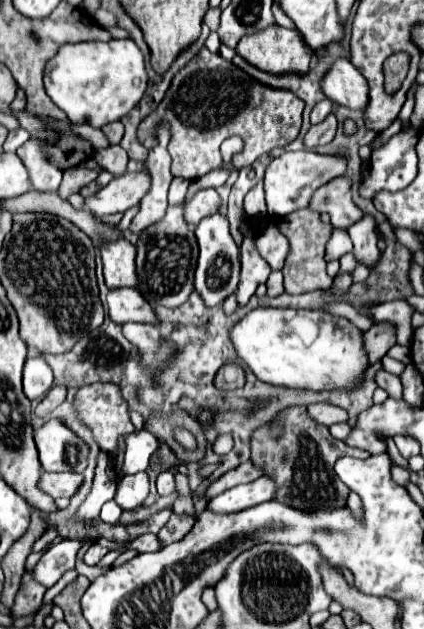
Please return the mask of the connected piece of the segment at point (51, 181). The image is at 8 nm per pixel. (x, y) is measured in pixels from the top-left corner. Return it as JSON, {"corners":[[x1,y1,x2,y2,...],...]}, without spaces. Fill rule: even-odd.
{"corners":[[29,138,19,150,17,150,19,158,23,160,23,164,29,170,29,178,35,190,57,190,61,184,61,168,55,168,55,164,51,164,43,152,43,142]]}

